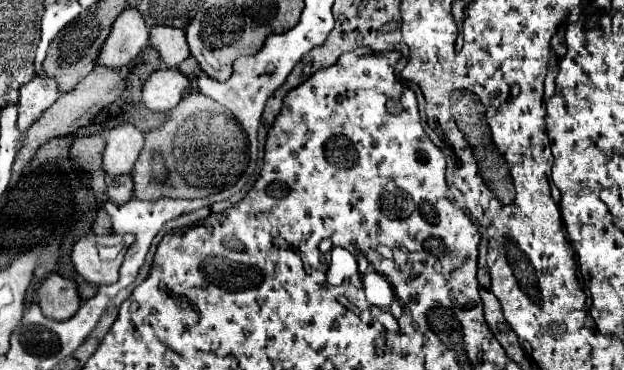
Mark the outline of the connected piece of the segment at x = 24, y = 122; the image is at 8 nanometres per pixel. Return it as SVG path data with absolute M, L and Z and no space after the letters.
M35 75L29 83L21 87L21 97L17 105L19 109L17 127L21 131L27 131L39 119L39 115L57 101L57 97L59 97L57 81L45 75Z

